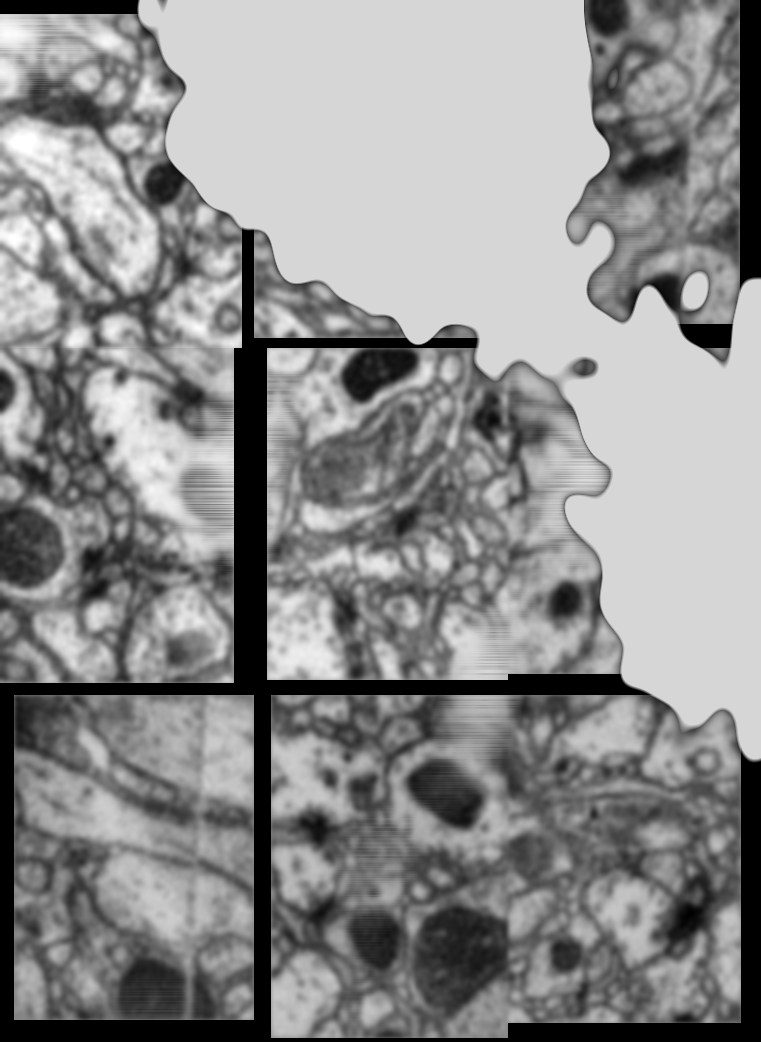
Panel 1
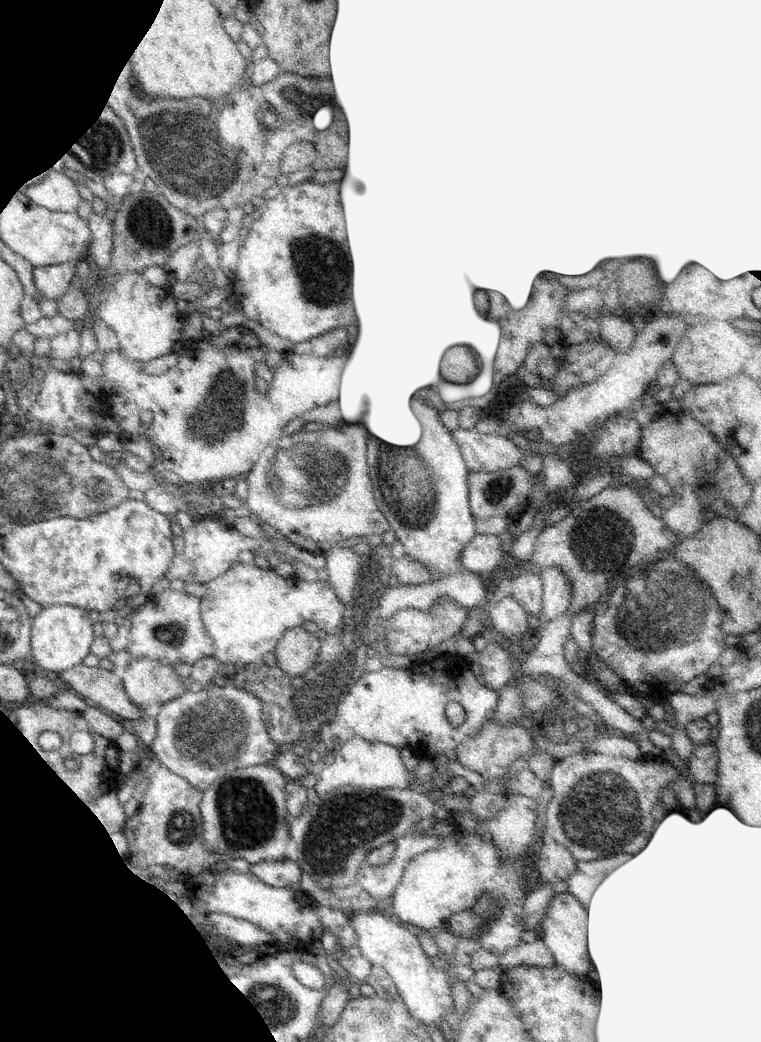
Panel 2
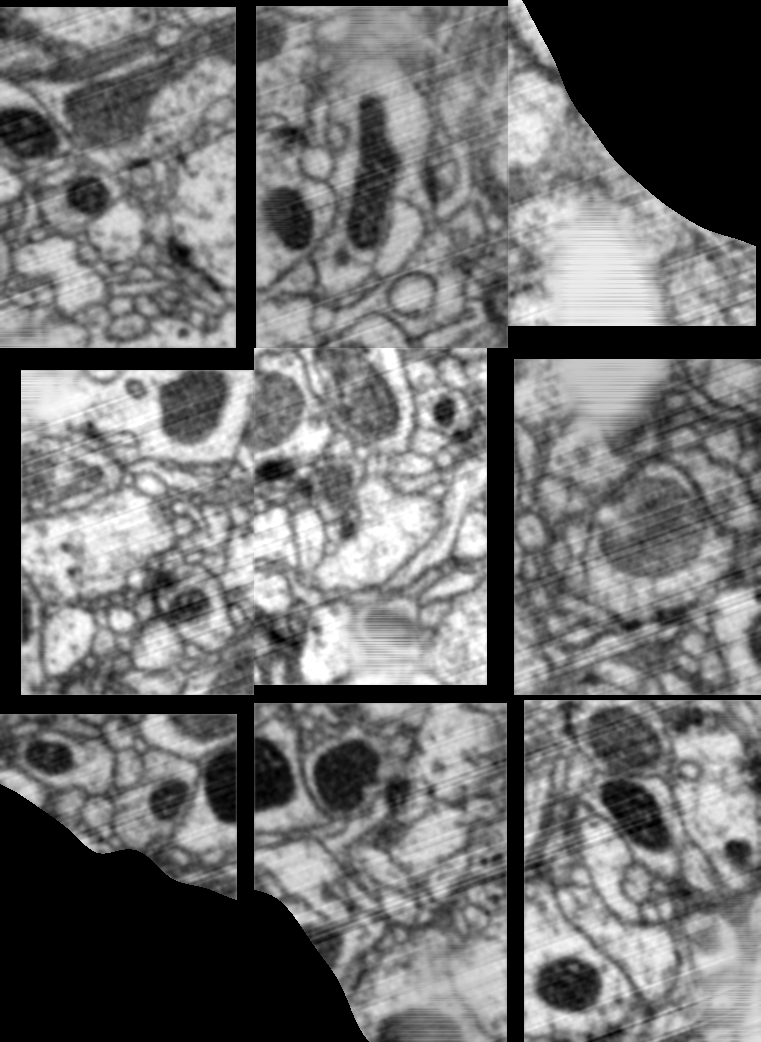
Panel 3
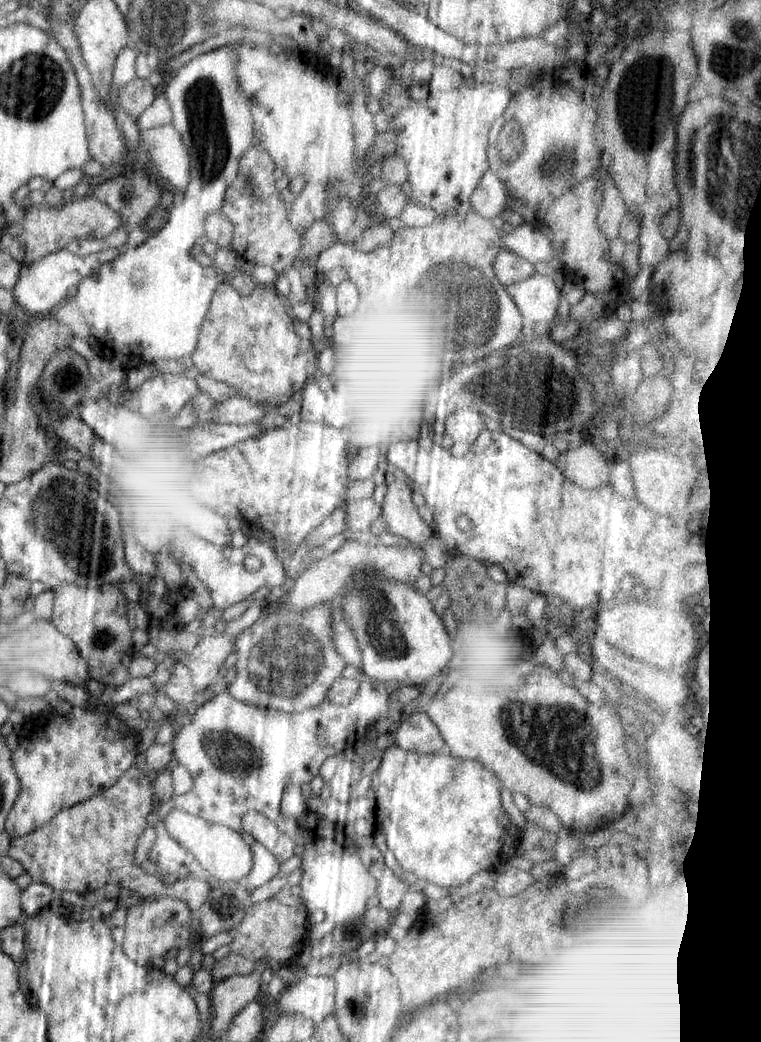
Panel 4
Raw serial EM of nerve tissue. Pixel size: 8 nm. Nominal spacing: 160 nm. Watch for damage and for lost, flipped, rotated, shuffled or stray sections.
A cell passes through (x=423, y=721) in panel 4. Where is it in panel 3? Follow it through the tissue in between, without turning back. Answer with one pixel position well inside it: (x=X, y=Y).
(x=300, y=280)

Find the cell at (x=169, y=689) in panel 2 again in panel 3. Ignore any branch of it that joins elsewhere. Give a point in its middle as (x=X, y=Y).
(x=156, y=646)

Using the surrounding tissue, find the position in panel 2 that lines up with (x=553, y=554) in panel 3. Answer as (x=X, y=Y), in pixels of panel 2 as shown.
(x=564, y=624)

